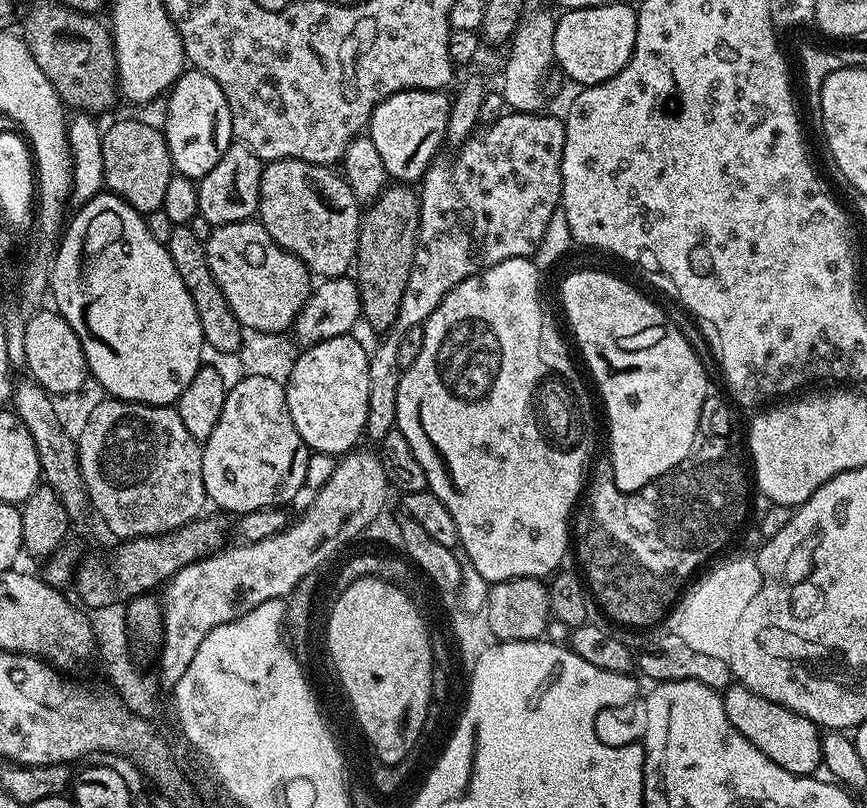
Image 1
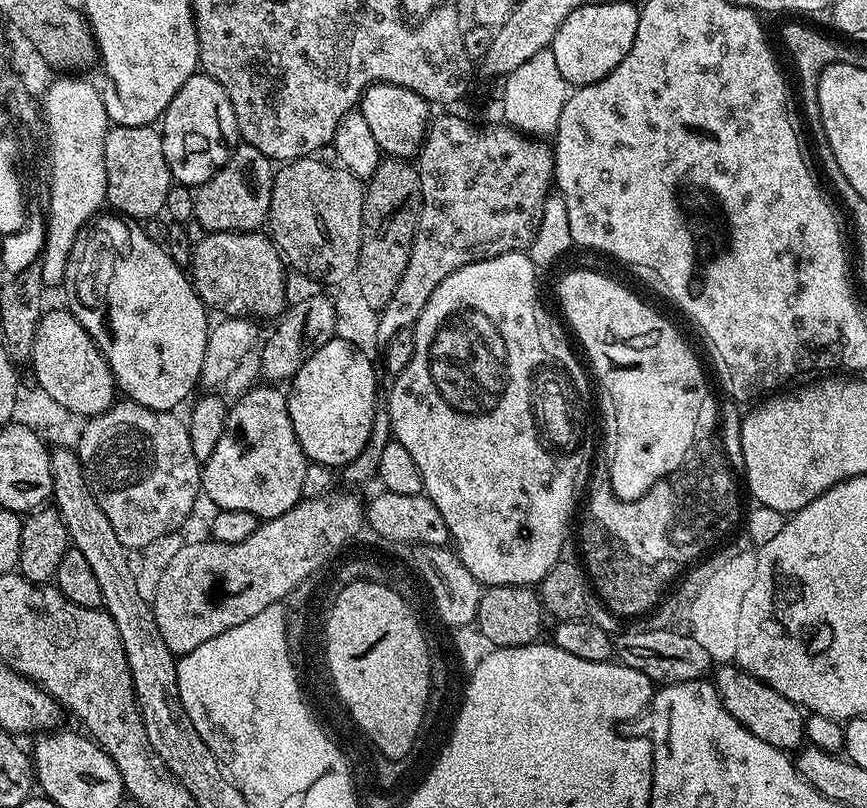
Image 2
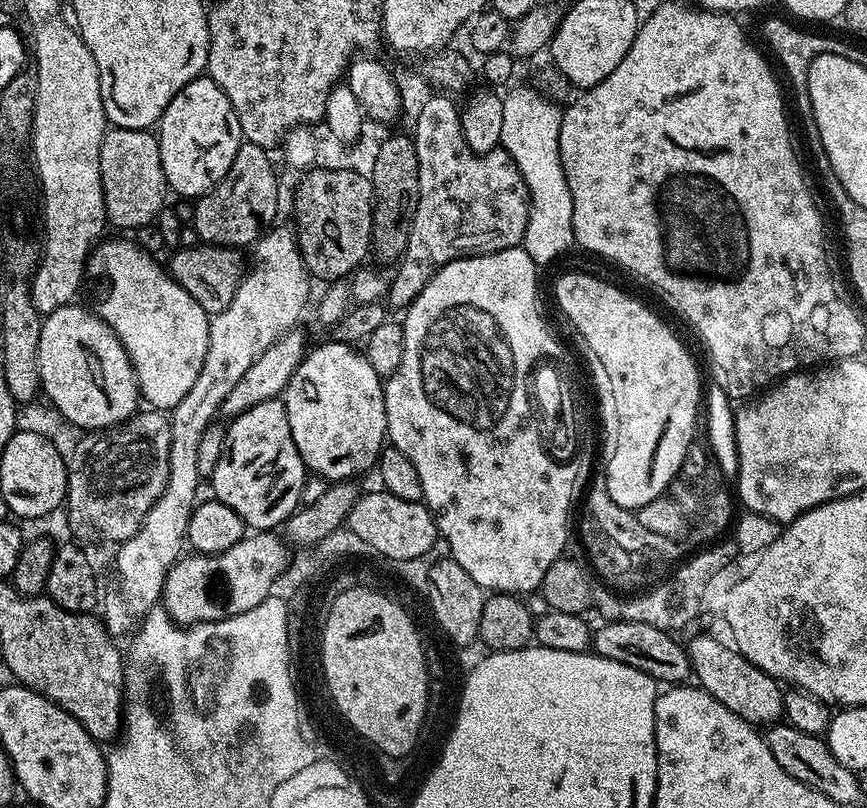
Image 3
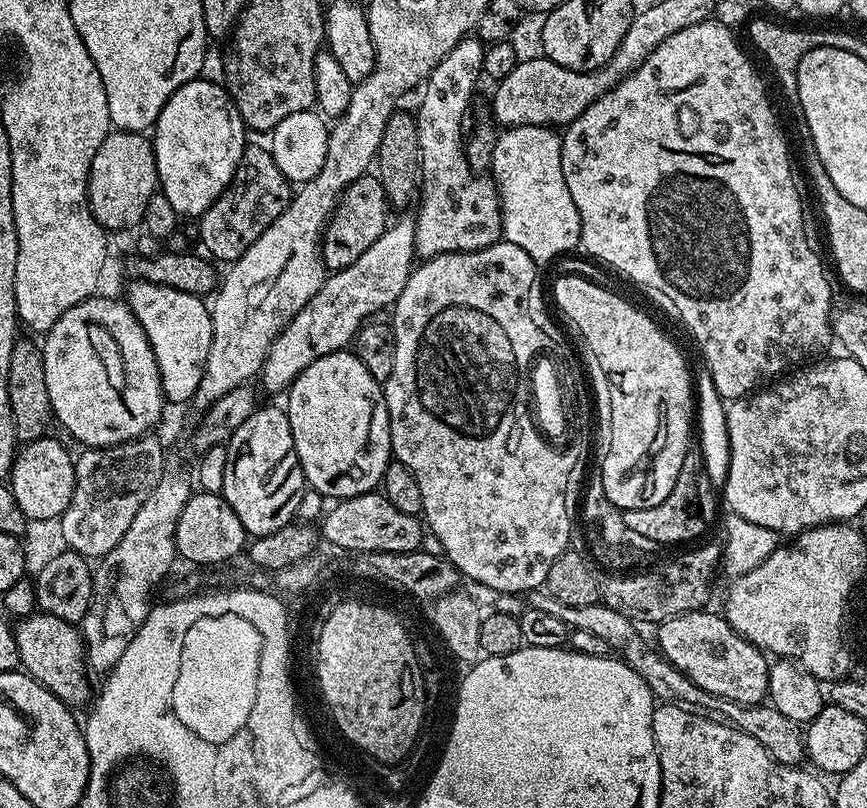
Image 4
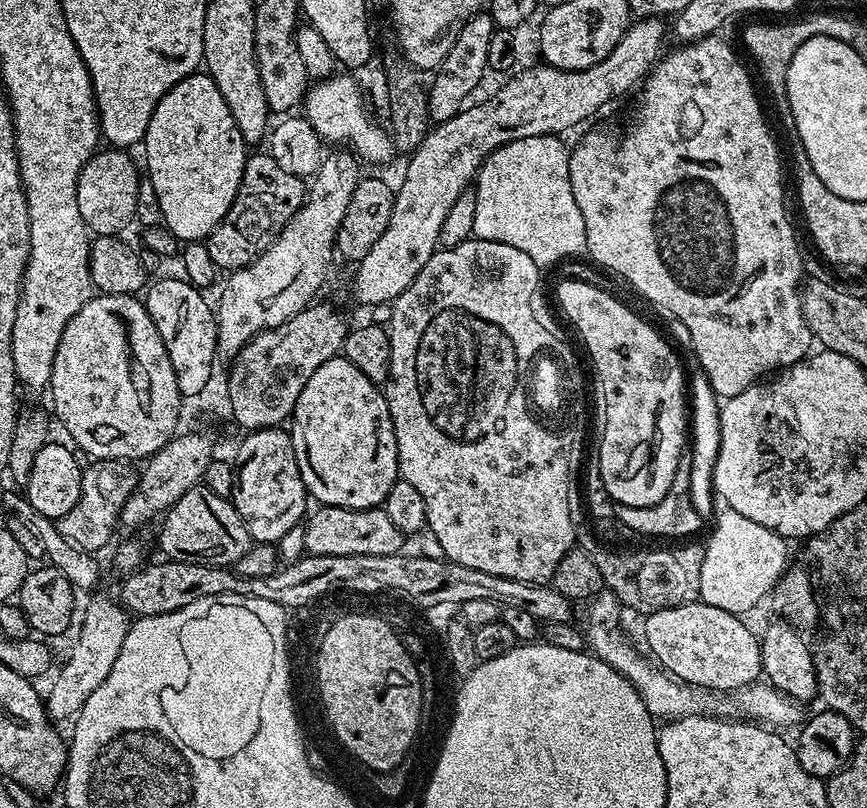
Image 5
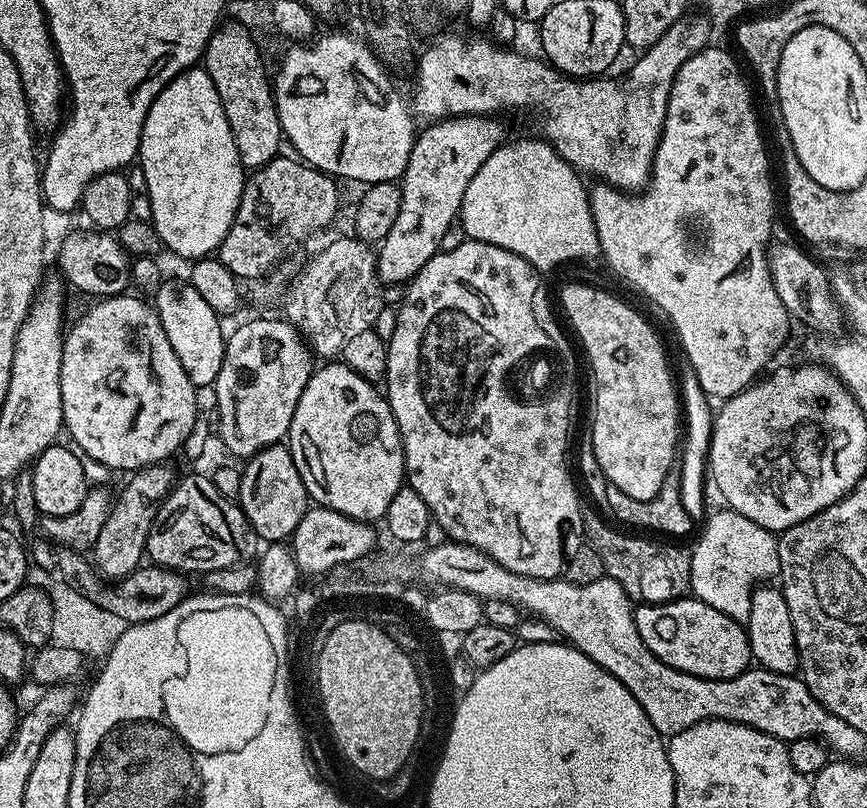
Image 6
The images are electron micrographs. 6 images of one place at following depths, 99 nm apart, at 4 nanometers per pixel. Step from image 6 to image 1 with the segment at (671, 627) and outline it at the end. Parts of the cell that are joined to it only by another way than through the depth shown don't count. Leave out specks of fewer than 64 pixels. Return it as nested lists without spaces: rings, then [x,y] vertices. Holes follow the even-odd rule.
[[[733,682],[724,689],[722,693],[726,718],[738,729],[746,739],[770,762],[782,766],[782,770],[790,770],[790,774],[795,776],[811,776],[821,767],[820,759],[820,738],[821,729],[810,718],[800,716],[794,710],[790,710],[781,704],[770,702],[762,698],[762,694],[754,694],[739,682]]]

